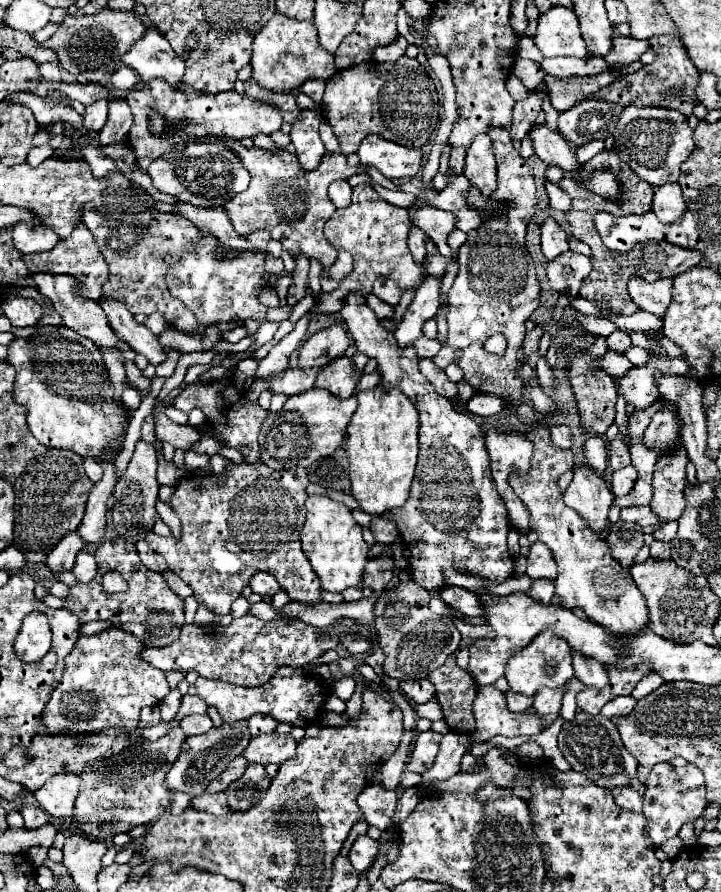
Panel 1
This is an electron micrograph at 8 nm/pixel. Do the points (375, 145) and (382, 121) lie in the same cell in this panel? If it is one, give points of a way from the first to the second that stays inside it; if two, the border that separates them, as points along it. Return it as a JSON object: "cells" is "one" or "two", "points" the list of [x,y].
{"cells":"two","points":[[357,153],[361,142],[369,134],[378,134],[385,138],[385,140],[390,140],[395,144],[402,144],[407,146],[407,148],[421,148]]}

